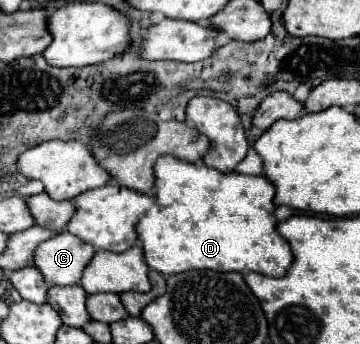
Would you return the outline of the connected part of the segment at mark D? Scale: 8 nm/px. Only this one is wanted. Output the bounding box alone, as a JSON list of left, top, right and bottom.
[137,154,293,278]

